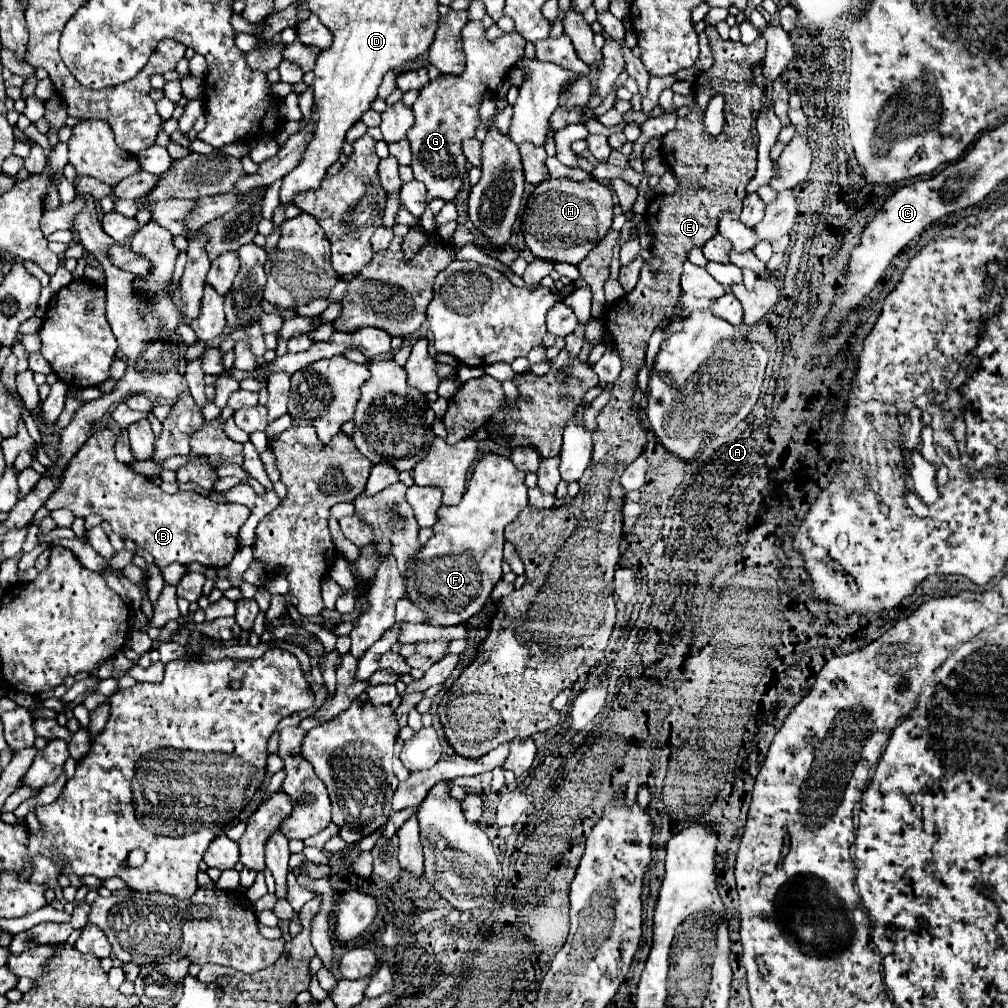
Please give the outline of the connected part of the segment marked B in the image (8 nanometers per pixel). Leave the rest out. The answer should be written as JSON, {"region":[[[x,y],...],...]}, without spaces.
{"region":[[[111,428],[97,430],[71,458],[59,488],[45,500],[47,510],[67,508],[75,518],[99,514],[121,538],[133,540],[147,550],[159,568],[173,562],[183,566],[201,562],[207,568],[225,568],[239,548],[237,534],[249,518],[249,508],[241,504],[217,504],[193,490],[165,494],[145,474],[137,474],[129,464],[115,458],[115,434]]]}

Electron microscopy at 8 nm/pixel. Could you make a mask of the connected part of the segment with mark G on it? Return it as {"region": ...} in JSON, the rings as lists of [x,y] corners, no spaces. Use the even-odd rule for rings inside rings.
{"region":[[[467,22],[463,32],[463,48],[467,56],[467,66],[457,76],[439,76],[429,82],[423,92],[419,92],[417,102],[413,104],[415,124],[409,128],[407,138],[413,150],[413,174],[415,180],[427,186],[427,198],[441,198],[445,202],[453,200],[463,186],[465,178],[465,156],[461,152],[461,140],[475,134],[479,120],[479,104],[483,98],[497,94],[497,84],[503,82],[509,68],[523,54],[525,38],[519,32],[505,34],[495,42],[485,38],[485,28],[481,22]]]}

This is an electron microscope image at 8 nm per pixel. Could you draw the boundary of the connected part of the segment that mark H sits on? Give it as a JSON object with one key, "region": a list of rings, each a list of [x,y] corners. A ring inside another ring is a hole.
{"region":[[[571,178],[543,180],[527,200],[521,216],[521,228],[529,250],[543,260],[579,264],[607,234],[613,220],[613,192],[587,178],[583,182]]]}

